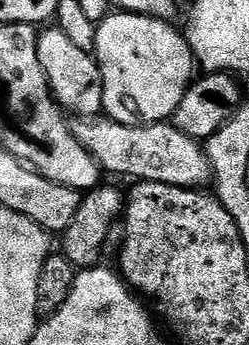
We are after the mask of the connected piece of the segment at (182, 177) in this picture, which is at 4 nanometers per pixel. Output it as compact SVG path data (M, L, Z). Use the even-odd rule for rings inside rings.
M109 117L82 120L76 126L78 141L93 154L101 169L108 175L127 174L138 182L159 182L169 186L182 186L186 190L206 188L211 185L212 173L209 156L203 143L180 132L172 124L155 122L124 126Z

